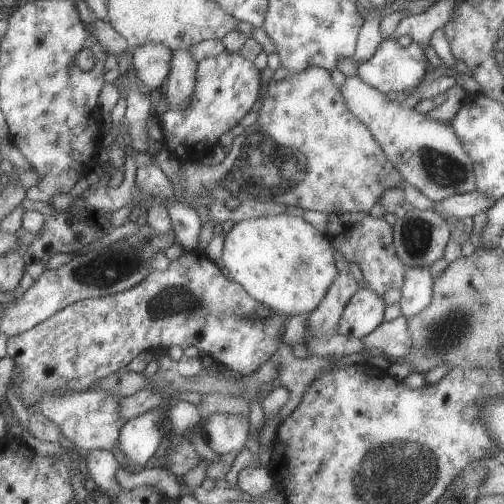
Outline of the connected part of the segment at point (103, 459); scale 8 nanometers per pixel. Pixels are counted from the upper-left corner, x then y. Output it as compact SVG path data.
M92 449L85 452L85 458L87 460L88 476L93 478L101 491L110 495L122 490L115 478L116 470L120 466L112 451Z

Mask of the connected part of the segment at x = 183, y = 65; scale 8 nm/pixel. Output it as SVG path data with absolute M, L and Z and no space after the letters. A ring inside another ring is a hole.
M189 48L173 51L170 74L164 84L167 106L171 109L186 109L194 96L196 79L197 60L189 53Z

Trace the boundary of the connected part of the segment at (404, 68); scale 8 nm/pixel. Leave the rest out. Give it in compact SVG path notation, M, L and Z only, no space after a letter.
M383 40L378 50L368 60L358 63L357 76L366 84L372 85L381 93L399 92L404 97L408 92L414 91L426 75L425 58L422 47L412 43L407 48L401 47L397 40Z

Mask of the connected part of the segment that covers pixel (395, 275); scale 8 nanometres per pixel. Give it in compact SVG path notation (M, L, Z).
M369 211L359 213L327 213L325 235L334 250L348 260L356 262L363 272L365 287L382 295L387 290L401 290L405 279L406 264L396 254L393 226L384 218L372 217Z

